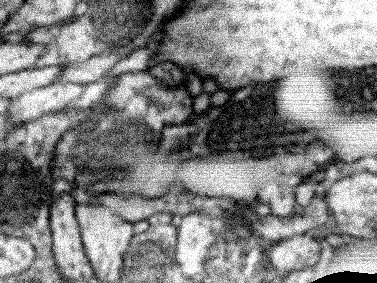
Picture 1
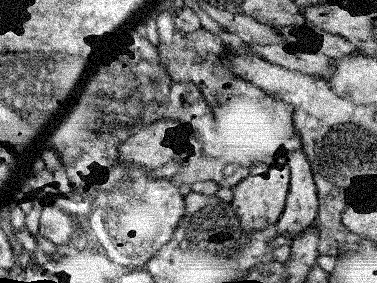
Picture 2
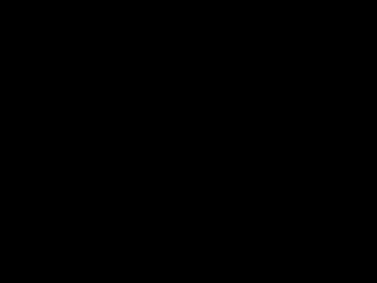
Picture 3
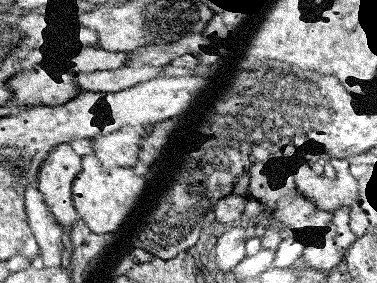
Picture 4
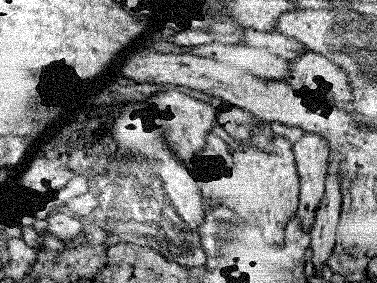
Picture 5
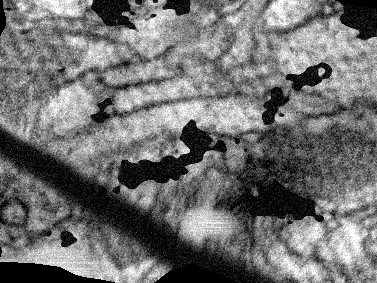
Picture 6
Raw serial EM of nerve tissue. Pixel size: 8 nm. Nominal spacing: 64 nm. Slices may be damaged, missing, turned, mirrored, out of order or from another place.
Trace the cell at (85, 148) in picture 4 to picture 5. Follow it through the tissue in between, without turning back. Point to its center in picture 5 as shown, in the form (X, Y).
(292, 133)

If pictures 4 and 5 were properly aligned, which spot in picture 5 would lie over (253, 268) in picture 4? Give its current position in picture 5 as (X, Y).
(40, 249)

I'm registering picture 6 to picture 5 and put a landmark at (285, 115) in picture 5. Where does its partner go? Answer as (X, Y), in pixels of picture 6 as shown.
(95, 156)

